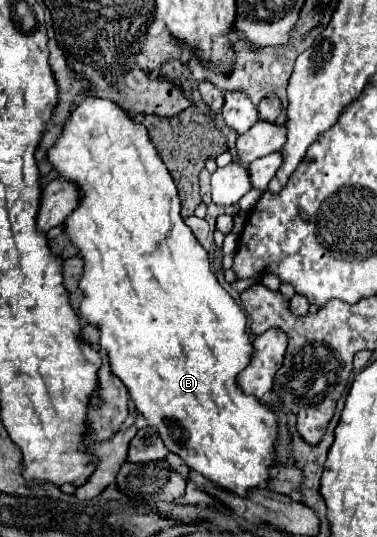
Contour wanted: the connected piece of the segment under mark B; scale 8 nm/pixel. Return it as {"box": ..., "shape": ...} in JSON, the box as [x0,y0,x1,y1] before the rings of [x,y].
{"box":[48,96,278,496],"shape":[[[84,96],[82,104],[70,114],[62,136],[50,148],[48,160],[54,166],[54,170],[60,174],[60,178],[74,182],[84,192],[80,206],[74,210],[74,214],[70,214],[66,218],[66,234],[72,238],[72,242],[80,250],[80,256],[84,258],[84,274],[80,278],[80,290],[84,292],[84,300],[80,304],[80,316],[86,322],[96,324],[100,328],[100,348],[106,350],[110,364],[112,364],[112,372],[128,388],[130,398],[134,400],[138,412],[148,420],[150,426],[154,426],[160,432],[160,438],[164,440],[164,444],[170,452],[178,454],[192,470],[202,474],[214,486],[228,490],[228,492],[234,492],[238,496],[246,496],[248,490],[266,484],[270,480],[270,470],[272,470],[274,460],[276,460],[278,416],[272,410],[268,410],[264,404],[260,404],[258,398],[246,396],[242,392],[242,388],[238,386],[238,374],[250,364],[250,358],[254,352],[252,340],[250,340],[250,336],[246,336],[246,316],[244,316],[242,308],[236,306],[234,298],[220,286],[214,272],[210,270],[206,250],[194,238],[192,230],[184,224],[184,220],[180,216],[178,190],[170,178],[170,172],[166,172],[166,166],[158,158],[156,148],[150,146],[150,138],[146,136],[146,128],[142,128],[126,112],[116,108],[114,102],[104,100],[104,98]]]}

